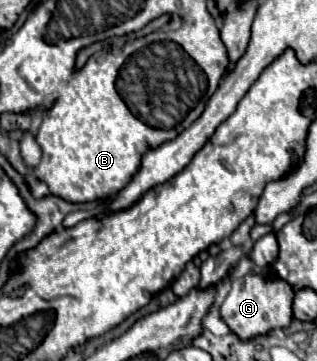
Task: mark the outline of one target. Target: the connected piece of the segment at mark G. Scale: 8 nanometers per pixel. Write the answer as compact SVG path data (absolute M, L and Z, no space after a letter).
M247 274L233 280L231 292L223 300L219 312L231 332L247 342L255 336L265 336L275 328L287 328L293 320L293 288L281 278L267 278L265 274Z

